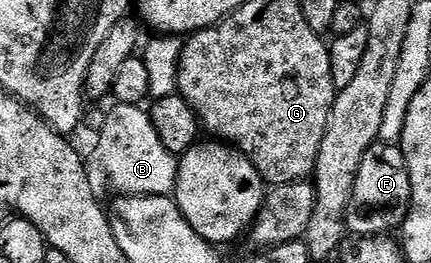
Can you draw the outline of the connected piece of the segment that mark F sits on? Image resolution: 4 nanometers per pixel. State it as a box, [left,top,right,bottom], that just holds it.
[345,140,411,238]

